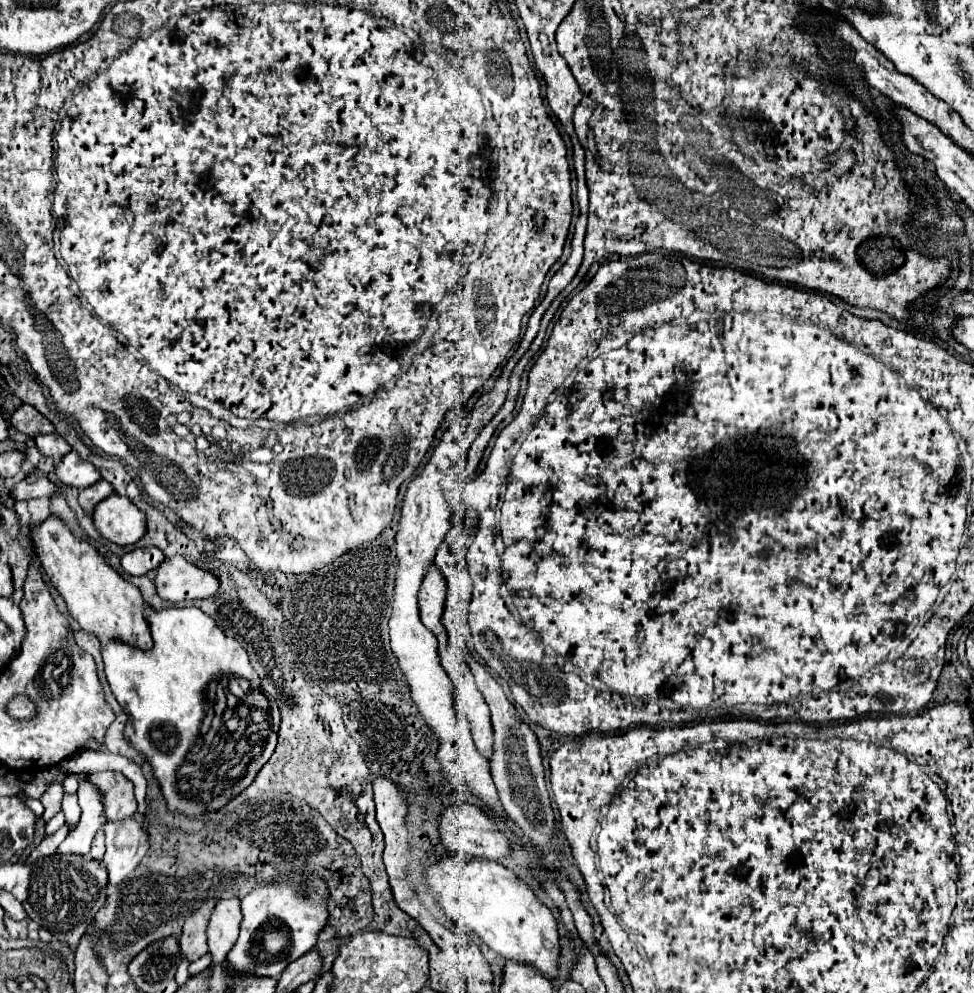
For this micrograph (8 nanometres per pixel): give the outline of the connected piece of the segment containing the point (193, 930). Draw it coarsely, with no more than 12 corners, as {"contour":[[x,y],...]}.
{"contour":[[215,902],[191,914],[183,926],[181,954],[195,962],[207,952],[207,924]]}

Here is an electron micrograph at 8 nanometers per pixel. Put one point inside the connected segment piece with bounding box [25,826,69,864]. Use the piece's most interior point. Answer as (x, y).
(47, 848)

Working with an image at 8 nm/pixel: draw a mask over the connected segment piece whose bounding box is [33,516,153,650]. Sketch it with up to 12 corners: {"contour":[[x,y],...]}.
{"contour":[[59,518],[33,544],[81,630],[153,648],[145,600]]}

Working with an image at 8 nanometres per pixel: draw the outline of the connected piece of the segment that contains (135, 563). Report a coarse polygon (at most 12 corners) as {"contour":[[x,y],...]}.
{"contour":[[155,546],[135,548],[121,558],[131,576],[145,576],[163,562]]}

